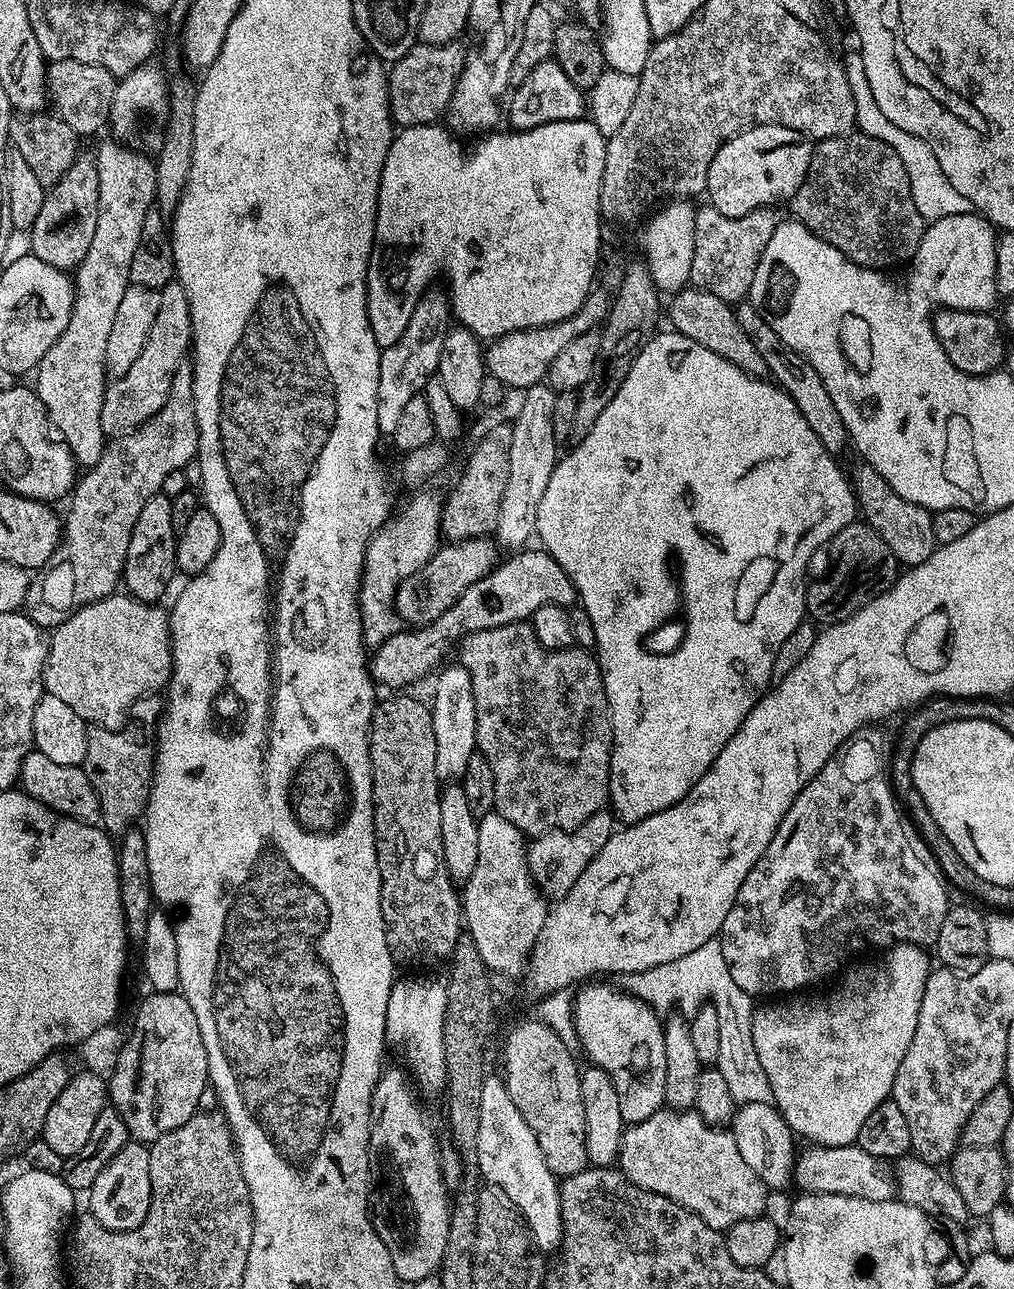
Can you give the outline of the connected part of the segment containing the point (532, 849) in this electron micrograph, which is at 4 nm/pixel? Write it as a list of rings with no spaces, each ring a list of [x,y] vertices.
[[[605,810],[594,814],[585,824],[578,826],[573,832],[544,832],[535,837],[527,845],[528,869],[532,875],[532,881],[537,888],[548,898],[565,896],[578,882],[578,874],[586,870],[586,866],[606,846],[606,842],[612,837],[614,831],[614,816],[611,811]]]

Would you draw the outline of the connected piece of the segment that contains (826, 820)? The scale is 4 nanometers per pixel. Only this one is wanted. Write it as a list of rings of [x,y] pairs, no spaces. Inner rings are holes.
[[[869,726],[853,734],[852,739],[845,742],[826,762],[826,766],[822,766],[820,773],[800,791],[786,818],[782,818],[770,846],[766,846],[766,854],[762,854],[754,870],[746,874],[746,882],[742,882],[738,898],[734,906],[730,906],[730,914],[726,914],[726,922],[720,927],[718,943],[726,958],[730,978],[734,978],[734,982],[738,982],[738,986],[742,986],[742,990],[750,997],[776,998],[781,994],[799,993],[796,992],[799,988],[808,988],[811,984],[834,975],[836,971],[839,973],[851,956],[856,956],[867,948],[887,950],[893,944],[932,946],[936,943],[938,930],[942,930],[942,918],[946,918],[950,907],[950,899],[948,900],[950,888],[948,884],[940,888],[940,883],[944,880],[936,880],[936,872],[928,872],[928,868],[924,868],[924,864],[920,864],[920,860],[912,856],[912,848],[908,848],[908,840],[904,840],[907,832],[903,830],[903,824],[906,820],[902,815],[901,805],[893,793],[890,779],[890,740],[888,744],[887,738],[879,732],[880,730],[879,727]]]

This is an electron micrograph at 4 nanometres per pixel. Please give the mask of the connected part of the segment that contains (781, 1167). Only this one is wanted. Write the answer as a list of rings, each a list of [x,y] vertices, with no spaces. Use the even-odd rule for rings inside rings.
[[[750,1102],[739,1105],[736,1115],[732,1118],[730,1131],[734,1142],[738,1142],[738,1150],[742,1153],[746,1166],[750,1166],[754,1174],[758,1174],[765,1188],[775,1190],[775,1188],[784,1188],[787,1184],[793,1183],[798,1140],[775,1103]]]

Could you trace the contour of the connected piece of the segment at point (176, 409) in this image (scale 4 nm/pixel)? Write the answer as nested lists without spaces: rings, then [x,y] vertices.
[[[184,359],[179,364],[171,388],[171,394],[167,396],[158,414],[140,424],[134,431],[109,441],[95,466],[87,469],[73,487],[67,501],[68,520],[66,516],[62,524],[62,539],[52,555],[55,563],[43,573],[45,576],[41,580],[33,579],[29,583],[24,599],[23,611],[40,628],[56,628],[62,622],[66,622],[66,618],[82,610],[82,606],[98,602],[117,591],[124,575],[126,550],[130,550],[130,534],[134,534],[134,522],[138,522],[142,506],[146,506],[150,498],[161,493],[160,488],[167,474],[180,468],[184,469],[187,463],[197,457],[197,416],[194,414],[193,404],[193,368],[189,359]]]

